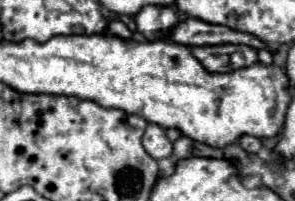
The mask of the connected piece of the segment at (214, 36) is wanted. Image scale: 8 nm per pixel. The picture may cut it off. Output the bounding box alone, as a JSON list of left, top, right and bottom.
[171,18,277,52]

